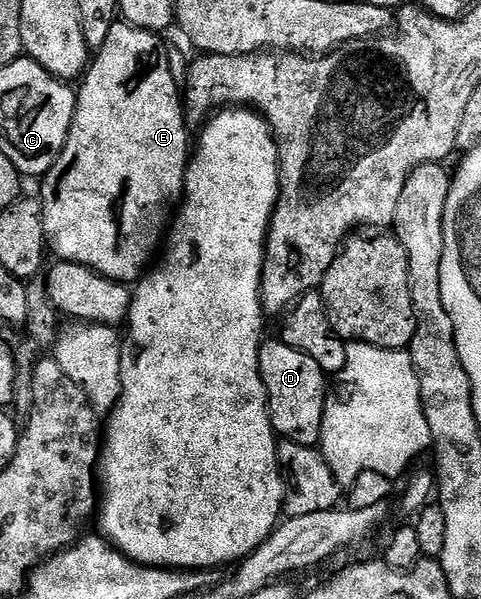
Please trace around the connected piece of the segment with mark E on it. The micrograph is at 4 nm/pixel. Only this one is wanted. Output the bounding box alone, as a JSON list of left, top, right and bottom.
[38,20,190,284]

